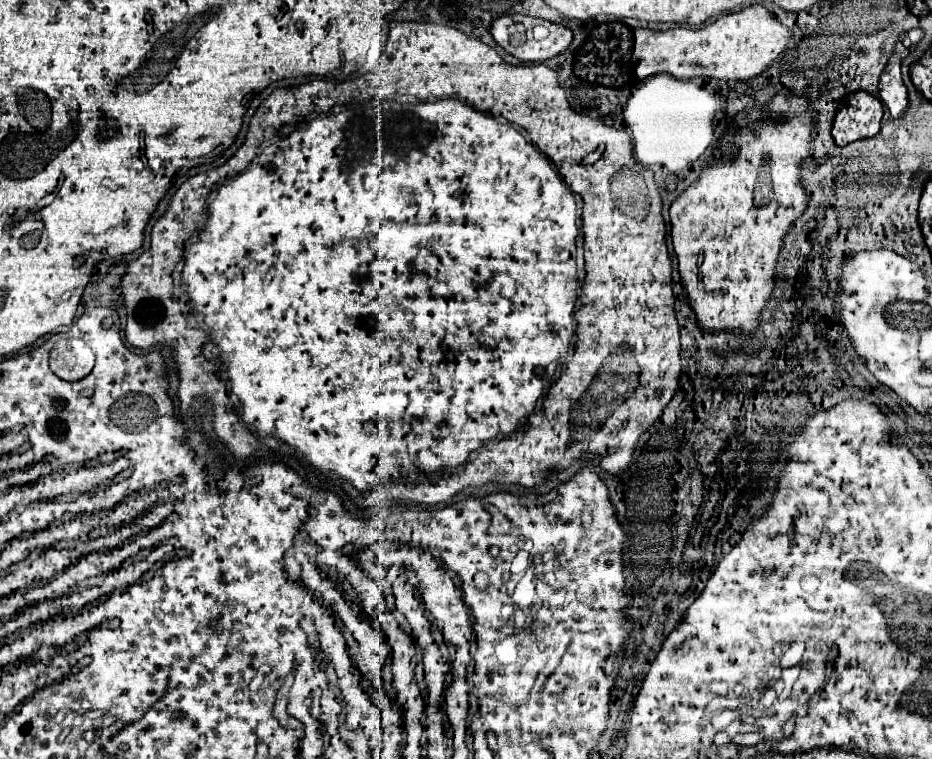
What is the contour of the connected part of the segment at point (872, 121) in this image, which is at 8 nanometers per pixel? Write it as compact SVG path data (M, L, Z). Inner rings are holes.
M850 92L836 108L832 122L832 138L838 146L872 138L880 130L884 108L882 102L868 92Z

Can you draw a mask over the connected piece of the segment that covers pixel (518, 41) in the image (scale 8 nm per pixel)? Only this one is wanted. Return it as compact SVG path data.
M500 16L492 22L490 34L494 36L494 40L498 42L498 46L502 46L508 54L512 54L514 58L530 64L530 62L546 62L548 58L554 58L558 54L562 54L574 40L574 34L570 28L566 28L564 24L554 24L548 22L544 18L532 18L532 16Z

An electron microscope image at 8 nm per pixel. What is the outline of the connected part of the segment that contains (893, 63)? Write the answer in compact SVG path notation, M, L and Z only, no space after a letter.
M894 48L894 54L890 56L890 60L880 76L880 84L878 84L880 100L890 110L892 118L900 118L904 114L904 110L908 108L908 92L906 92L906 86L902 82L902 74L900 74L902 56L908 56L908 50Z

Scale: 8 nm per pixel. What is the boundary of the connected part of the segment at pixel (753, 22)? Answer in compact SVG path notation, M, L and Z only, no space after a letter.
M754 4L740 12L720 16L714 24L698 30L674 28L666 32L634 30L634 60L640 80L670 74L674 78L708 76L716 80L750 80L764 72L788 48L792 34L764 6Z

